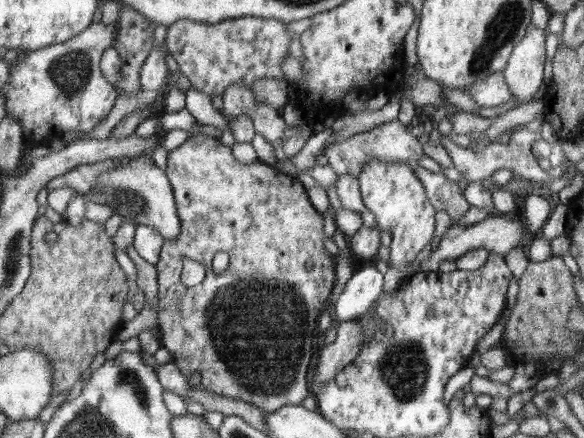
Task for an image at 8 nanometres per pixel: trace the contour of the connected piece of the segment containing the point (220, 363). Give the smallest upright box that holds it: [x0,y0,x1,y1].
[156,134,334,414]

